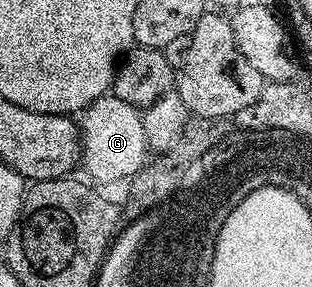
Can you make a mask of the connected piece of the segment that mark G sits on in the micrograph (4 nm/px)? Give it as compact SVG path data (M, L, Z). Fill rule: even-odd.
M114 93L104 95L82 112L81 142L82 170L87 170L96 179L96 184L130 180L149 159L147 135L140 108L121 101Z

